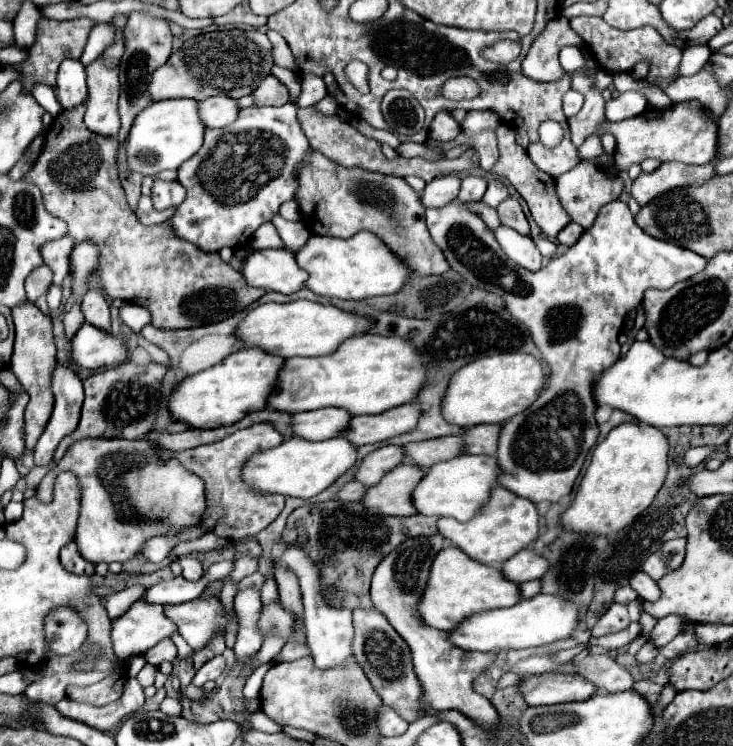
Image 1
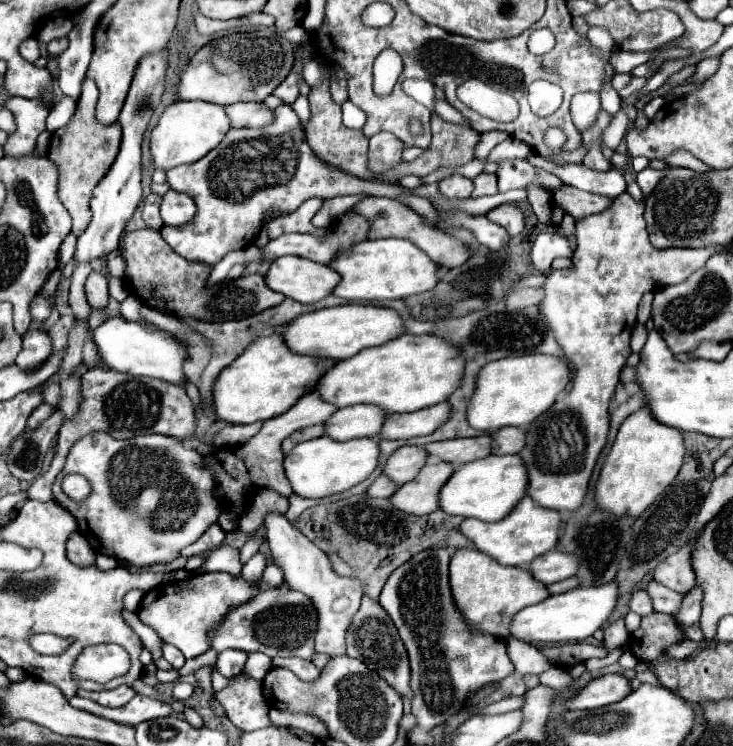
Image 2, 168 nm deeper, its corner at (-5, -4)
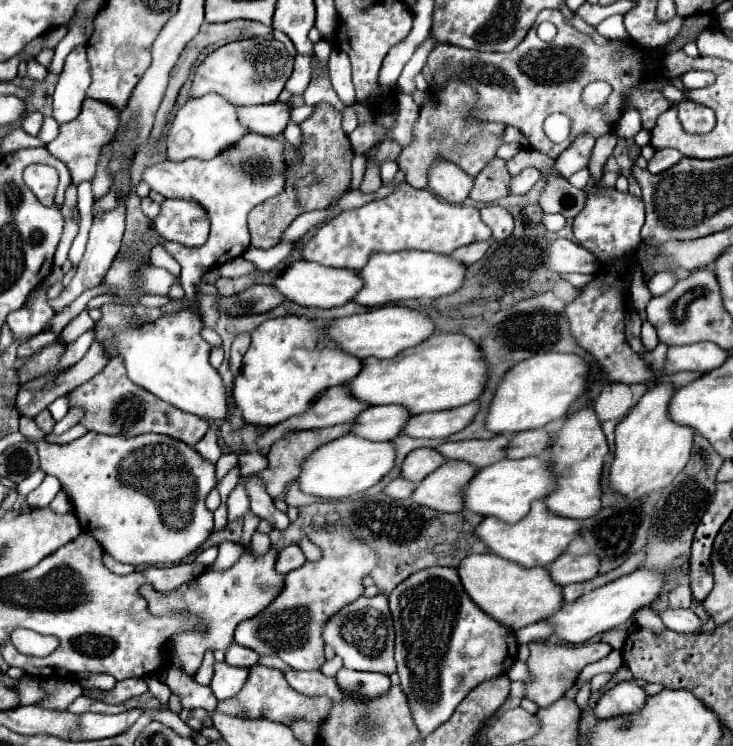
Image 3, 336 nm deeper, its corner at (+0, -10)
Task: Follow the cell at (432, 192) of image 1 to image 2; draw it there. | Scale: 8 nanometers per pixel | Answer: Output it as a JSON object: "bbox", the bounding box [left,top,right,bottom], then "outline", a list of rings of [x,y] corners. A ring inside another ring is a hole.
{"bbox":[440,175,474,199],"outline":[[[454,175],[454,177],[448,177],[448,179],[440,181],[440,193],[446,195],[448,199],[470,197],[472,189],[474,189],[472,181],[466,179],[466,177],[460,177],[460,175]]]}

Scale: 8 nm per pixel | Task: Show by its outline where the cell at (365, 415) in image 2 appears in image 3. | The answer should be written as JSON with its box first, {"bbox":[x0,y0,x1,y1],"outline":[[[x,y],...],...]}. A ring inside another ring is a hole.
{"bbox":[351,405,411,441],"outline":[[[401,405],[369,407],[361,417],[355,419],[357,427],[353,427],[351,433],[361,435],[369,441],[393,441],[403,433],[409,417],[411,413]]]}

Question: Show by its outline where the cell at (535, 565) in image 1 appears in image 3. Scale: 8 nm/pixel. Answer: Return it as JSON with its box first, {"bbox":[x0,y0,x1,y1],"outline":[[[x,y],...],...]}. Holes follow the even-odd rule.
{"bbox":[549,553,601,583],"outline":[[[593,553],[589,555],[561,555],[557,561],[551,563],[549,567],[549,573],[551,573],[551,579],[557,581],[557,583],[581,583],[581,581],[571,581],[571,579],[593,579],[599,575],[599,563],[601,559]],[[559,579],[567,579],[567,581],[559,581]]]}

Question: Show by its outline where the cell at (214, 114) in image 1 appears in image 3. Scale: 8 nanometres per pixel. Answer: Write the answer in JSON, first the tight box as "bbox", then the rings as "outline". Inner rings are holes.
{"bbox":[239,101,291,135],"outline":[[[275,101],[271,105],[255,105],[255,107],[239,107],[239,119],[249,127],[251,133],[259,135],[279,135],[289,123],[291,105]]]}

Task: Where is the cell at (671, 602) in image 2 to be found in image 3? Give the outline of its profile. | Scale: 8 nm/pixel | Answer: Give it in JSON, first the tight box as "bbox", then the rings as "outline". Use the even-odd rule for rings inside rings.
{"bbox":[661,609,701,633],"outline":[[[667,609],[661,613],[661,619],[665,627],[677,631],[677,633],[699,633],[701,631],[701,619],[691,609]]]}

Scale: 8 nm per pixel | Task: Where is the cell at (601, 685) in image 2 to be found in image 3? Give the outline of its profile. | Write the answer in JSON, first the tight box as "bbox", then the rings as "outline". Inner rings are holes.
{"bbox":[595,681,649,719],"outline":[[[623,681],[619,685],[615,685],[613,689],[609,689],[599,703],[595,705],[595,715],[599,719],[611,719],[611,717],[619,717],[619,715],[631,715],[631,713],[639,713],[645,703],[647,703],[649,695],[645,693],[643,687],[639,687],[637,683],[631,681]]]}

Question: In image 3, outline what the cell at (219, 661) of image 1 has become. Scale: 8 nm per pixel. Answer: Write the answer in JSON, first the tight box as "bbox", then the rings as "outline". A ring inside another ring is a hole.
{"bbox":[225,643,259,669],"outline":[[[233,643],[233,645],[227,649],[227,653],[225,653],[225,661],[227,661],[229,665],[237,665],[237,667],[249,669],[249,667],[253,667],[253,665],[259,661],[259,655],[257,655],[255,651],[251,651],[251,649],[243,647],[243,645]]]}

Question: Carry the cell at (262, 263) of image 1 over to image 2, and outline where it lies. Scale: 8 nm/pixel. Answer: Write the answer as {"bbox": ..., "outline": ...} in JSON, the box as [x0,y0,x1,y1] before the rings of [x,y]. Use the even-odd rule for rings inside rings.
{"bbox":[264,255,340,303],"outline":[[[296,255],[278,257],[264,279],[272,291],[278,291],[298,303],[320,301],[330,295],[334,285],[340,281],[338,273],[334,273],[328,265]]]}

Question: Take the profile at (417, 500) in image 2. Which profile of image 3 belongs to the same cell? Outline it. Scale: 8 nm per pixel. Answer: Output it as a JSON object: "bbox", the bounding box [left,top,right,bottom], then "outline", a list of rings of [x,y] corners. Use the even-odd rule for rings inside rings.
{"bbox":[411,461,479,511],"outline":[[[447,461],[417,485],[411,499],[437,511],[461,511],[461,491],[467,487],[477,471],[479,469],[467,461]]]}

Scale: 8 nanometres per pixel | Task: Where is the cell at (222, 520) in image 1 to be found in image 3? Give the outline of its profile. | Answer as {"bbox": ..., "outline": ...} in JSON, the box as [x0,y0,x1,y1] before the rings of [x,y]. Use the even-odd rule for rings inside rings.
{"bbox":[257,387,369,455],"outline":[[[331,387],[327,389],[315,403],[309,407],[303,415],[297,415],[289,421],[283,421],[269,431],[265,431],[257,443],[261,447],[261,453],[267,455],[273,441],[281,439],[285,431],[299,431],[299,429],[313,429],[313,427],[329,427],[333,423],[349,423],[355,421],[355,417],[365,411],[369,405],[355,399],[347,387]]]}

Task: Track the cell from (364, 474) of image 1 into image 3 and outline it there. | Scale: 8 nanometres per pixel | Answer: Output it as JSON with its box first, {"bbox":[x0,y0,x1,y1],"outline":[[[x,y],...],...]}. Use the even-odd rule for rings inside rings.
{"bbox":[401,449,445,483],"outline":[[[415,449],[405,457],[401,465],[401,475],[409,481],[419,483],[443,463],[445,463],[445,457],[437,449]]]}

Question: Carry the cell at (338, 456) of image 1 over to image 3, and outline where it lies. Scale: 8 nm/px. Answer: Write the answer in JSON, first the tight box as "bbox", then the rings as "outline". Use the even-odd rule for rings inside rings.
{"bbox":[297,433,395,499],"outline":[[[349,433],[333,443],[327,443],[325,447],[319,447],[313,455],[309,455],[309,459],[301,465],[301,475],[297,481],[301,483],[301,489],[305,493],[317,495],[321,499],[343,499],[377,485],[393,467],[395,445],[391,441],[375,443]]]}

